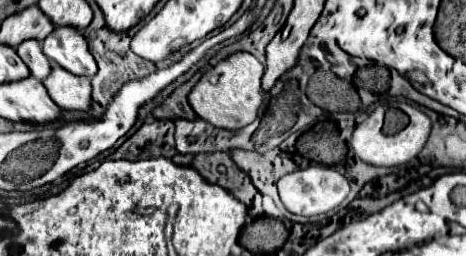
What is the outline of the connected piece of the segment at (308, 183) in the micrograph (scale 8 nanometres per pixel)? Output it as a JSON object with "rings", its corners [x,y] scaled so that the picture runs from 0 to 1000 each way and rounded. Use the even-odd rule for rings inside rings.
{"rings":[[[665,641],[652,664],[635,664],[622,672],[614,688],[605,688],[597,703],[597,750],[601,750],[601,781],[614,805],[614,820],[622,820],[627,836],[639,844],[682,844],[695,836],[721,805],[734,797],[734,781],[747,766],[751,750],[751,719],[747,703],[717,664],[712,648],[695,648],[695,641]]]}

